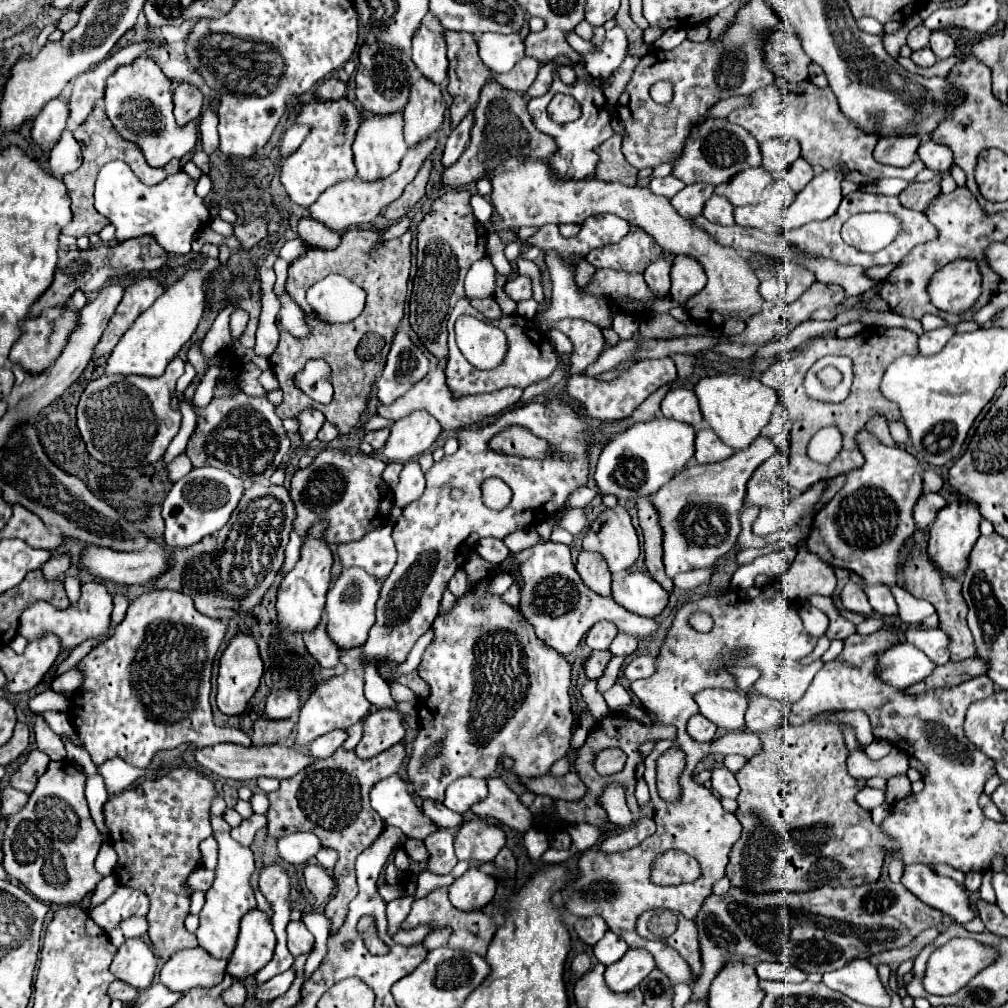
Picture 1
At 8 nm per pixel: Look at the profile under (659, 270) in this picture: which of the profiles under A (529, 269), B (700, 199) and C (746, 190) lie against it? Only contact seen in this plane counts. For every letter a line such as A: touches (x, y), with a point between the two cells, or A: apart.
A: apart
B: apart
C: apart

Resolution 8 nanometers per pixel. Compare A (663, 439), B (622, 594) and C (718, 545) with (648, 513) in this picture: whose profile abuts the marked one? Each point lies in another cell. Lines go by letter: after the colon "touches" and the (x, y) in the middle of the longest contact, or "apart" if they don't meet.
A: touches (642, 496)
B: touches (658, 583)
C: touches (663, 538)

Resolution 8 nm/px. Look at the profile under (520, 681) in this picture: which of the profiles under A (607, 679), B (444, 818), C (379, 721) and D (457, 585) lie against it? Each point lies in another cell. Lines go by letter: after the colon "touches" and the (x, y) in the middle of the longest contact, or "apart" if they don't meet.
A: apart
B: touches (433, 800)
C: touches (416, 707)
D: touches (465, 594)

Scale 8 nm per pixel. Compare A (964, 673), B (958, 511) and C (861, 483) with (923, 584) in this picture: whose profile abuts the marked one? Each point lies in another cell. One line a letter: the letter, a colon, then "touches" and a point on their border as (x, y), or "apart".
A: touches (963, 659)
B: touches (934, 561)
C: touches (900, 565)

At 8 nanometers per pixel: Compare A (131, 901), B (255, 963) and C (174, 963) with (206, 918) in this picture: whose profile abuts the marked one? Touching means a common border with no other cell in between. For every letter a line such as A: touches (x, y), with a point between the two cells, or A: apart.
A: apart
B: touches (238, 931)
C: touches (211, 954)

